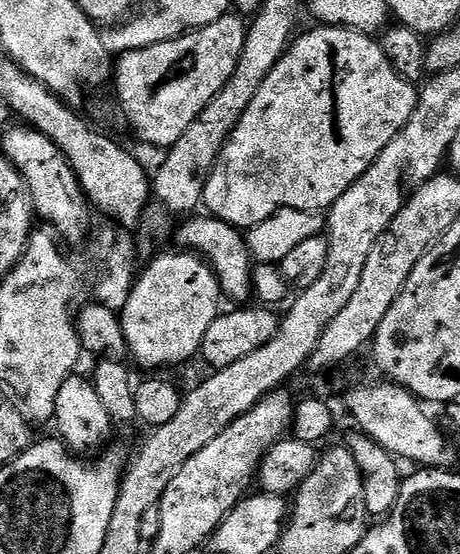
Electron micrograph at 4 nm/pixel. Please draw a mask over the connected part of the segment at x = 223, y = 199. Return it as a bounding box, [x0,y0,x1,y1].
[203,28,418,231]

